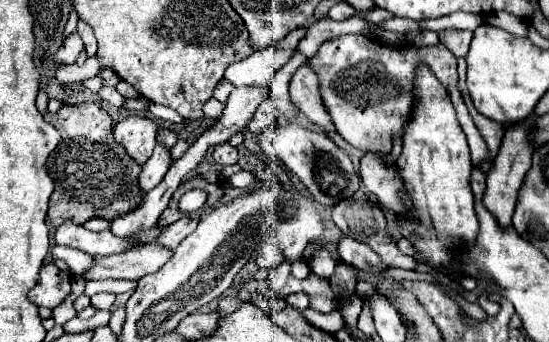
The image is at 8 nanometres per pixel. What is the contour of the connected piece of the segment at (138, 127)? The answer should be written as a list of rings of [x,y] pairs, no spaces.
[[[133,115],[115,125],[117,143],[121,143],[127,149],[127,153],[141,165],[151,157],[155,137],[157,137],[155,121],[139,115]]]

